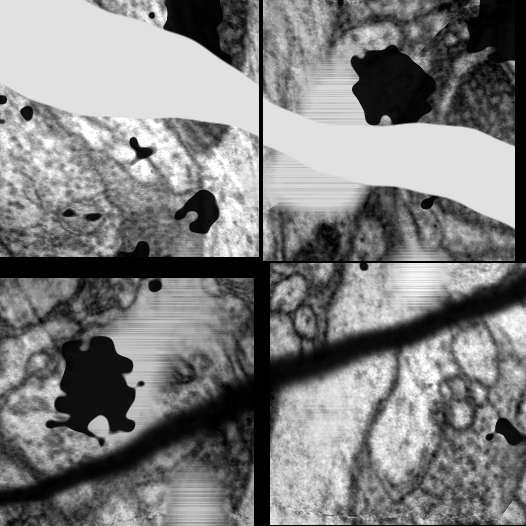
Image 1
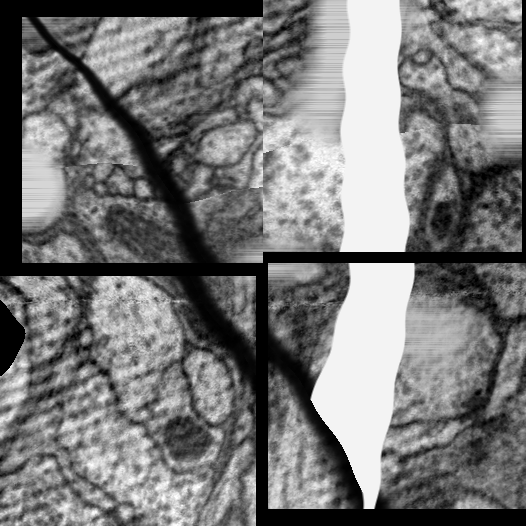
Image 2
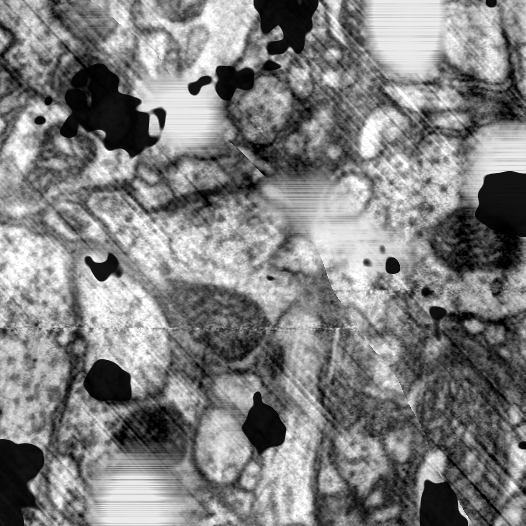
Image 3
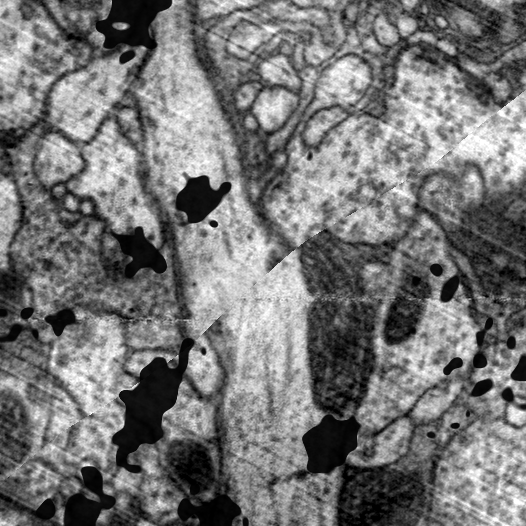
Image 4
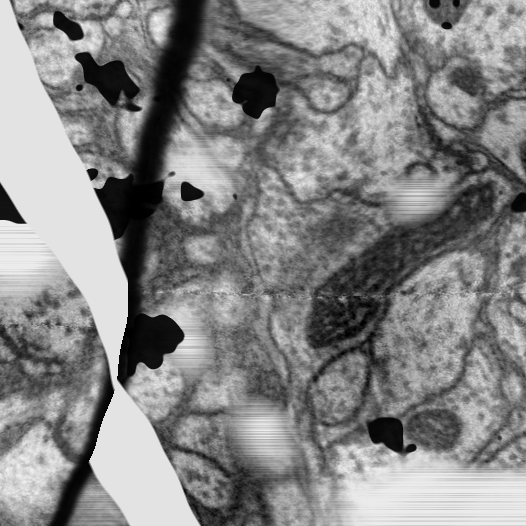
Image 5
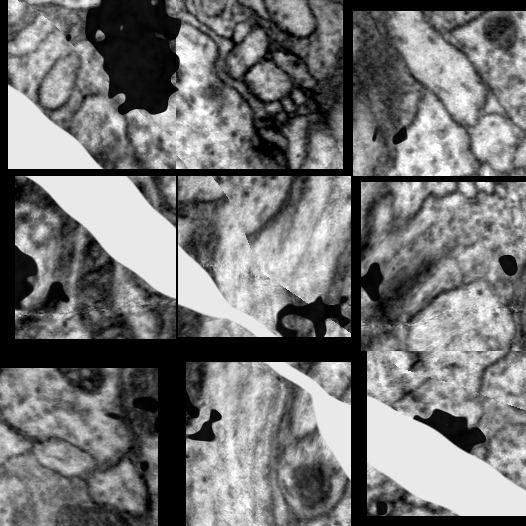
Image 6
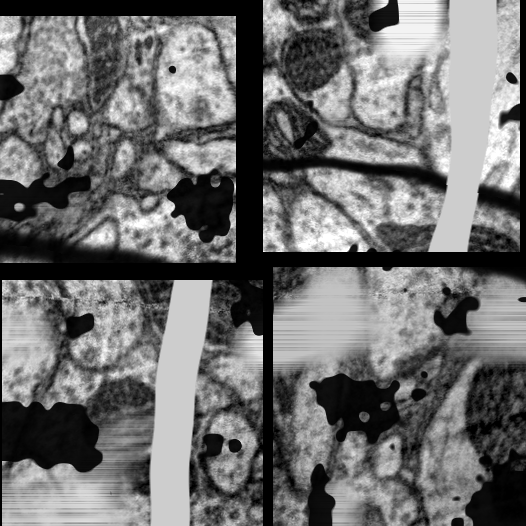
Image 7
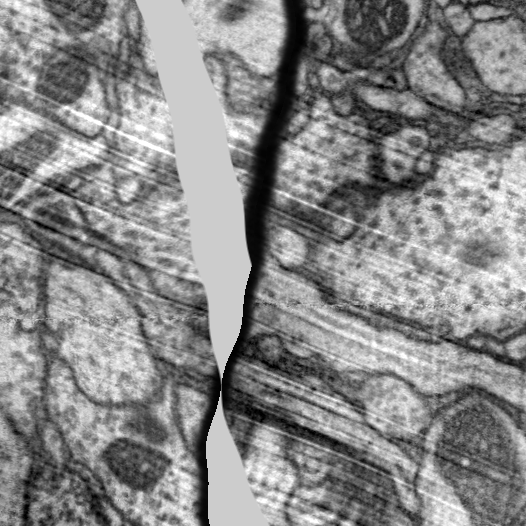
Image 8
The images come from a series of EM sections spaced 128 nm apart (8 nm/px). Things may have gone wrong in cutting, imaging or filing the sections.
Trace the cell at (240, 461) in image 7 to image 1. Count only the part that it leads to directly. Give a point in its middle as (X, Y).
(358, 47)

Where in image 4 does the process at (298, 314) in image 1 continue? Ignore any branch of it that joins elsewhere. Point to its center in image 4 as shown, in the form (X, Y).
(246, 96)

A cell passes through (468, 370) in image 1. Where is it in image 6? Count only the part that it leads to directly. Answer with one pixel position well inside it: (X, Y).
(491, 141)

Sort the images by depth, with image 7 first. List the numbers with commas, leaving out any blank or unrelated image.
7, 3, 8, 5, 2, 6, 4, 1

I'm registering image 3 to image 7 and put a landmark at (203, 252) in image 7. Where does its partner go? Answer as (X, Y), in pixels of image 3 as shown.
(466, 193)

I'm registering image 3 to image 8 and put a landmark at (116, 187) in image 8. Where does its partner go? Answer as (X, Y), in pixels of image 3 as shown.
(137, 199)

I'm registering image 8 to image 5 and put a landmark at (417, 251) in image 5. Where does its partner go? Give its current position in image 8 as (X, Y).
(111, 277)

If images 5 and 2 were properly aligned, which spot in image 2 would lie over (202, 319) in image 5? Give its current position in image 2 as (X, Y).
(290, 334)

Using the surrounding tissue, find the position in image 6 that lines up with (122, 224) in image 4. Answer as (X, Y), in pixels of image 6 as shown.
(438, 208)

